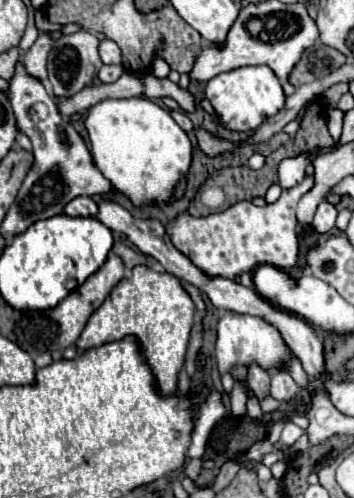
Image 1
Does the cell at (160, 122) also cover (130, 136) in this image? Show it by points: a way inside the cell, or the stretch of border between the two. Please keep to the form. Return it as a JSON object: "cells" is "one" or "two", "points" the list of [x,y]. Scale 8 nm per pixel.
{"cells":"one","points":[[154,127]]}

